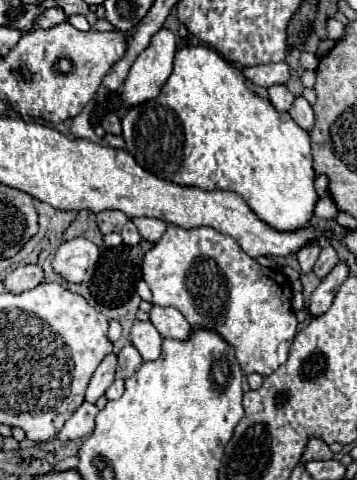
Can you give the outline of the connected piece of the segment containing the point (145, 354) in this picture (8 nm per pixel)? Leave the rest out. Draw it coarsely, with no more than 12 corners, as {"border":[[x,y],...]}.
{"border":[[136,321],[132,345],[144,361],[160,357],[162,337],[152,323]]}

